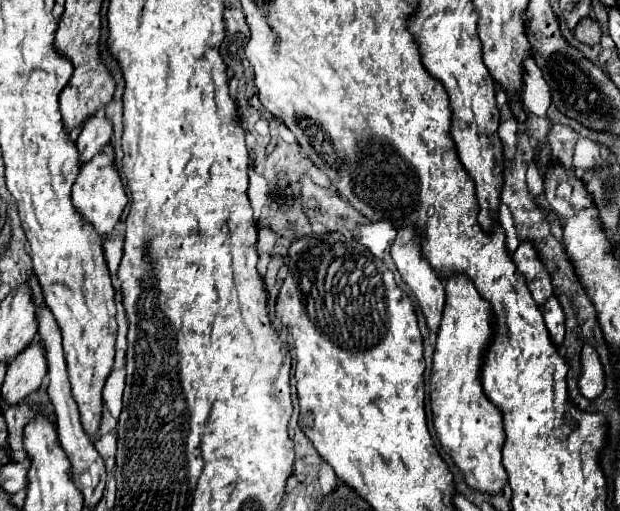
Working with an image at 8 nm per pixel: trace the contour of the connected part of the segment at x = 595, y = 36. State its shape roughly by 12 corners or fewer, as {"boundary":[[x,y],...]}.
{"boundary":[[585,18],[573,30],[587,46],[597,46],[601,28],[593,18]]}

